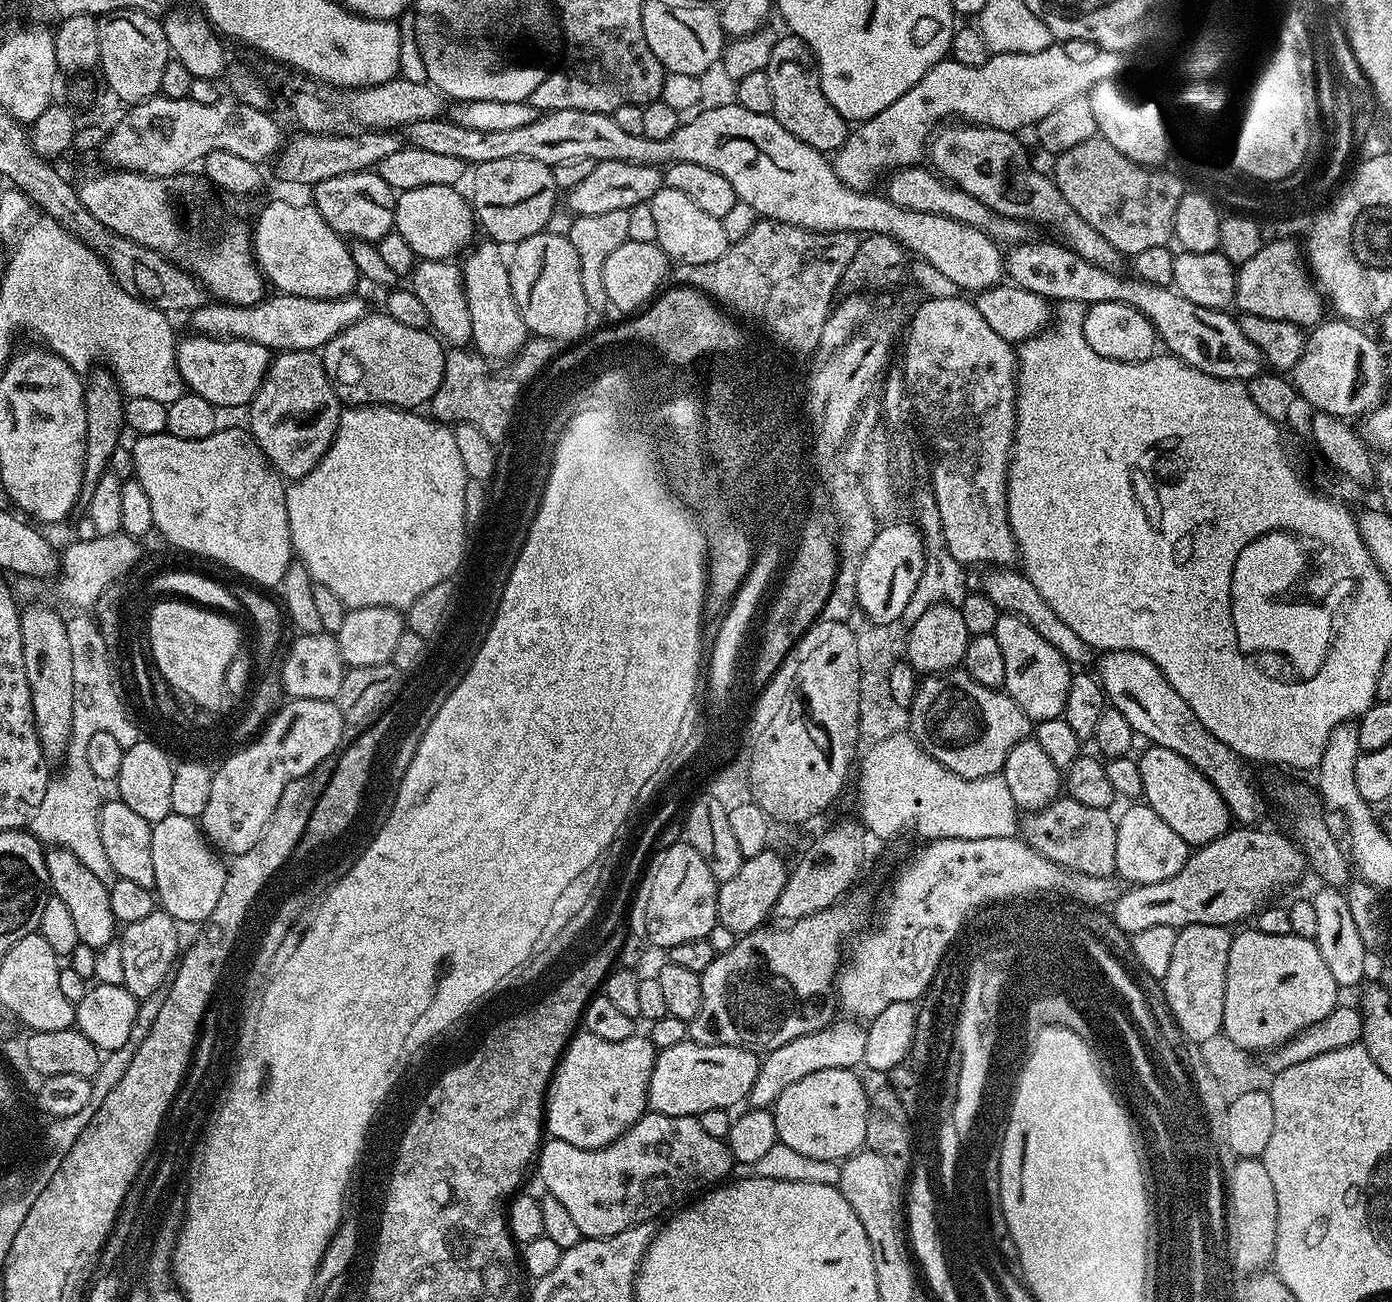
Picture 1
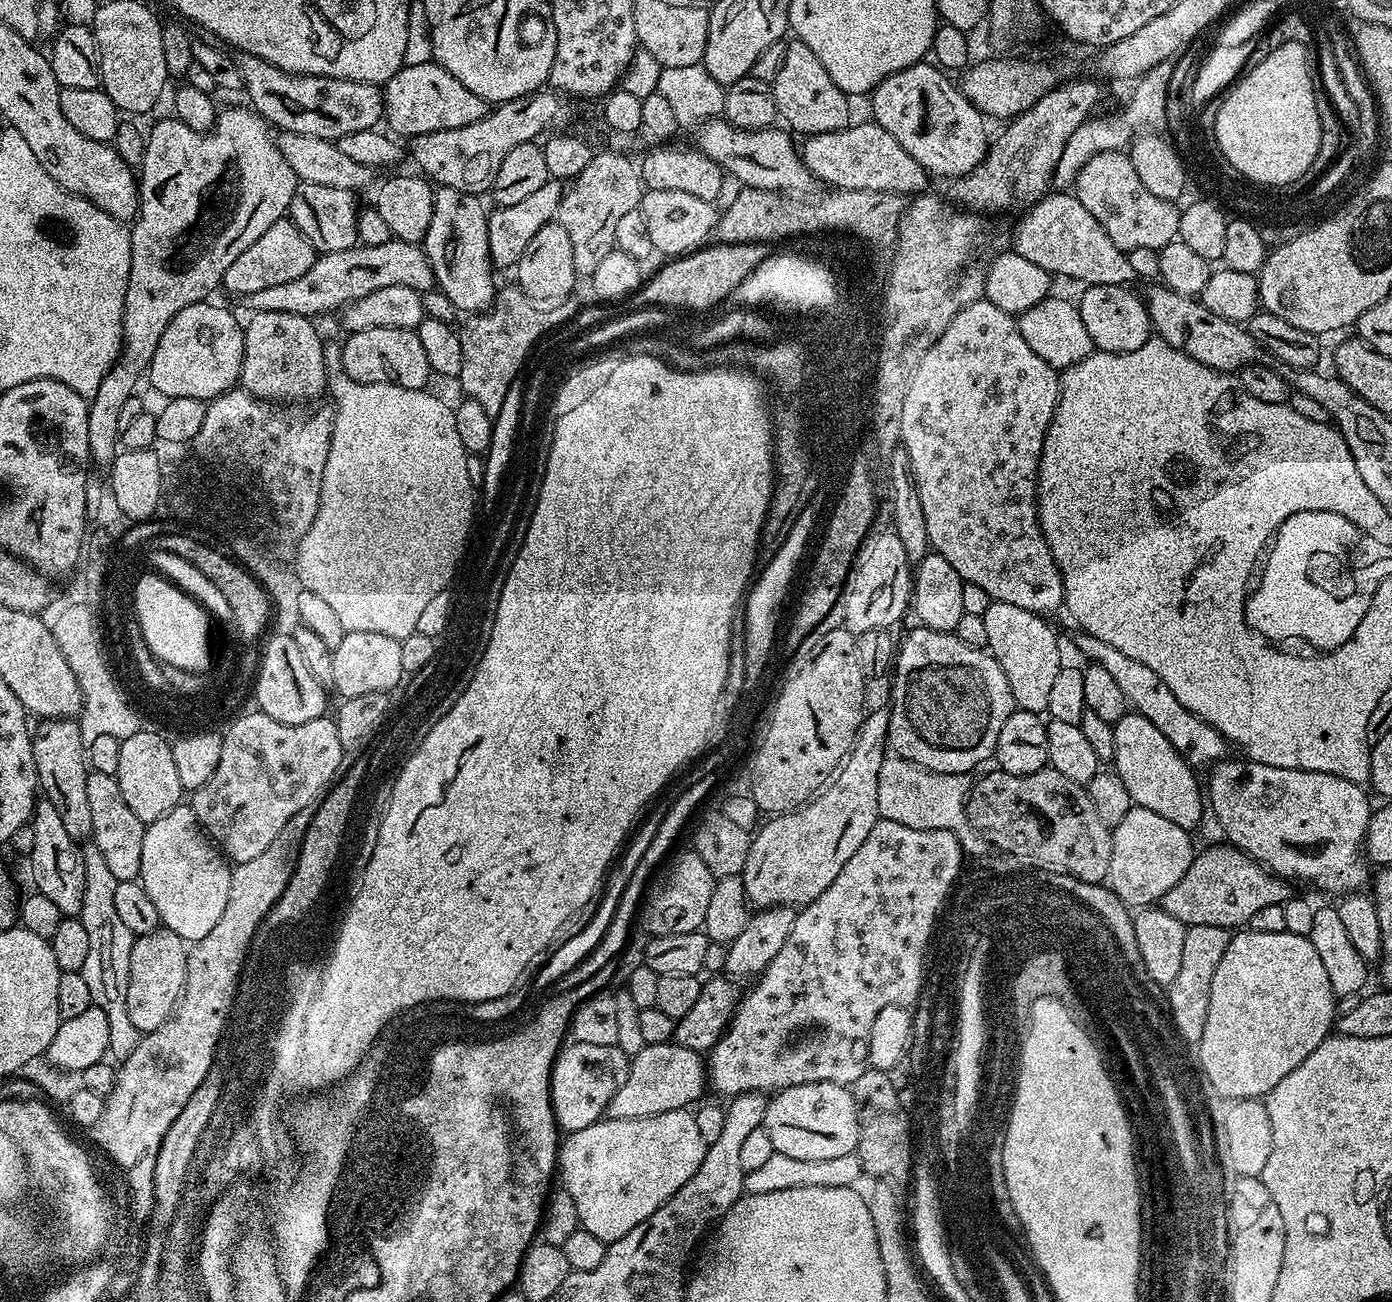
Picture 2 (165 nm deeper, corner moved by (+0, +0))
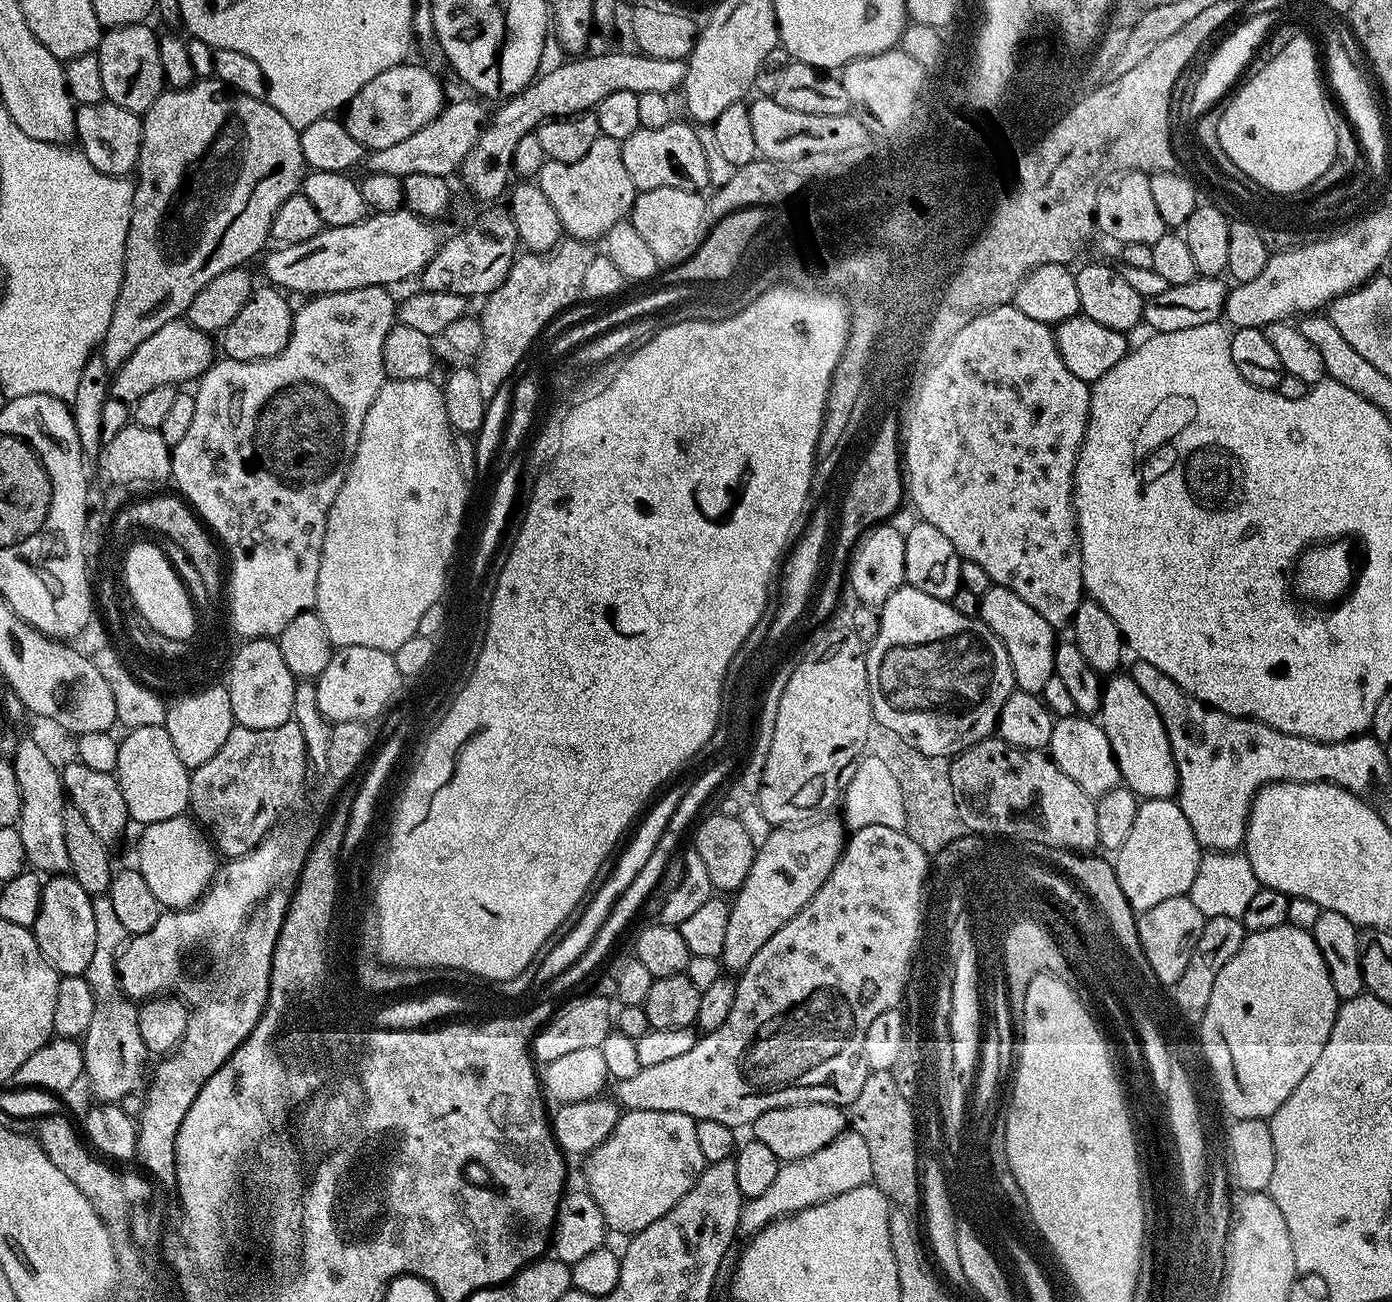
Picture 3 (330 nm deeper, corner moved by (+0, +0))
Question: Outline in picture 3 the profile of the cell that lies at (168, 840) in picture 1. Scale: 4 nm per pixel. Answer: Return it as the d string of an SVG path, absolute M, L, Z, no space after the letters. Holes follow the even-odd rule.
M187 815L166 818L166 822L143 825L140 836L140 861L138 867L142 878L150 886L154 898L168 910L188 908L196 903L218 867L214 845L195 819Z

